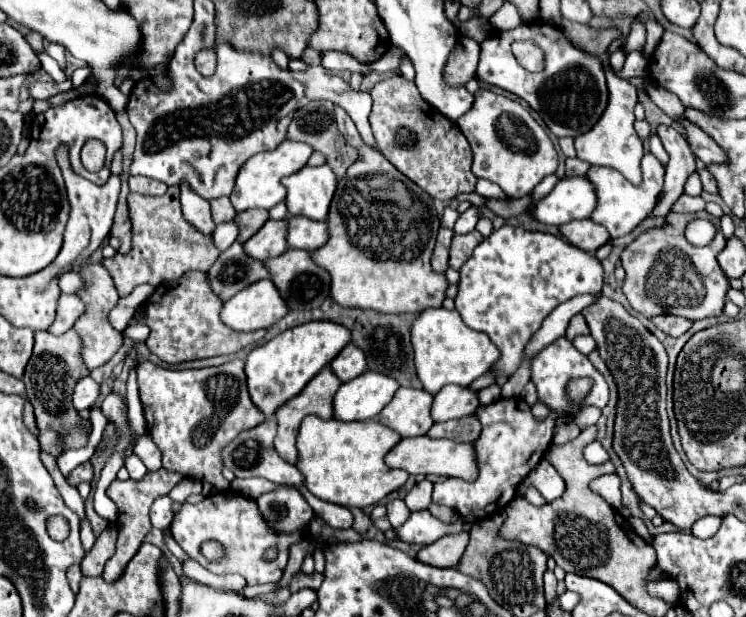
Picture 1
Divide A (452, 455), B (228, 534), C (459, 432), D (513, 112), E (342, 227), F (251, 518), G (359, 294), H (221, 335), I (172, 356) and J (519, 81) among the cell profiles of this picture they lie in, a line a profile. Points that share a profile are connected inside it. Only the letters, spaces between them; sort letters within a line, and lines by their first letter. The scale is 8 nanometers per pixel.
A
B F
C
D
E G
H I
J

